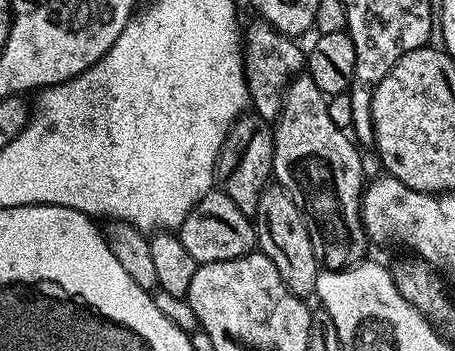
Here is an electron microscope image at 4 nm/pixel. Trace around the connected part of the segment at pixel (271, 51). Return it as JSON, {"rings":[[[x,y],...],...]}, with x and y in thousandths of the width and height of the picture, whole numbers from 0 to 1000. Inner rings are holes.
{"rings":[[[563,60],[534,88],[538,151],[538,228],[547,254],[554,313],[589,350],[607,353],[626,305],[626,268],[642,225],[651,225],[675,191],[675,157],[651,108],[613,94],[593,66]]]}

